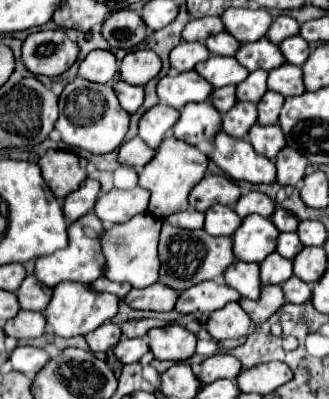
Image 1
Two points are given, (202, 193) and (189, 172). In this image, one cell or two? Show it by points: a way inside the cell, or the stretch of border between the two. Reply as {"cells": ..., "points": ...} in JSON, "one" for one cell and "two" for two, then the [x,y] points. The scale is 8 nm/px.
{"cells":"two","points":[[189,208],[188,195],[190,194],[190,191],[194,188],[194,185],[196,185],[196,183],[199,183],[205,177],[206,173]]}

